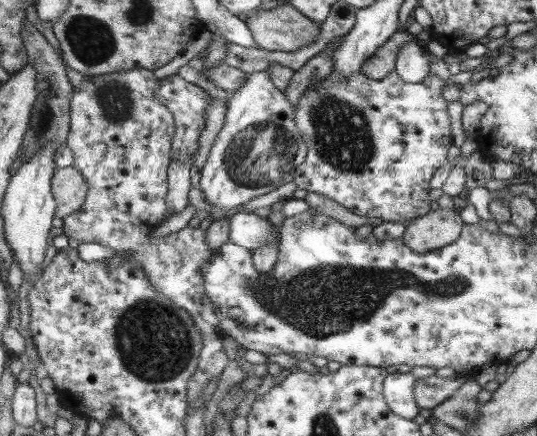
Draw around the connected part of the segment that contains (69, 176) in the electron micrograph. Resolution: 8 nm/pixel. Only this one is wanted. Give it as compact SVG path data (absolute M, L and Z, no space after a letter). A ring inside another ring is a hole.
M73 166L56 168L51 179L51 193L55 198L55 217L67 219L86 199L87 183Z

